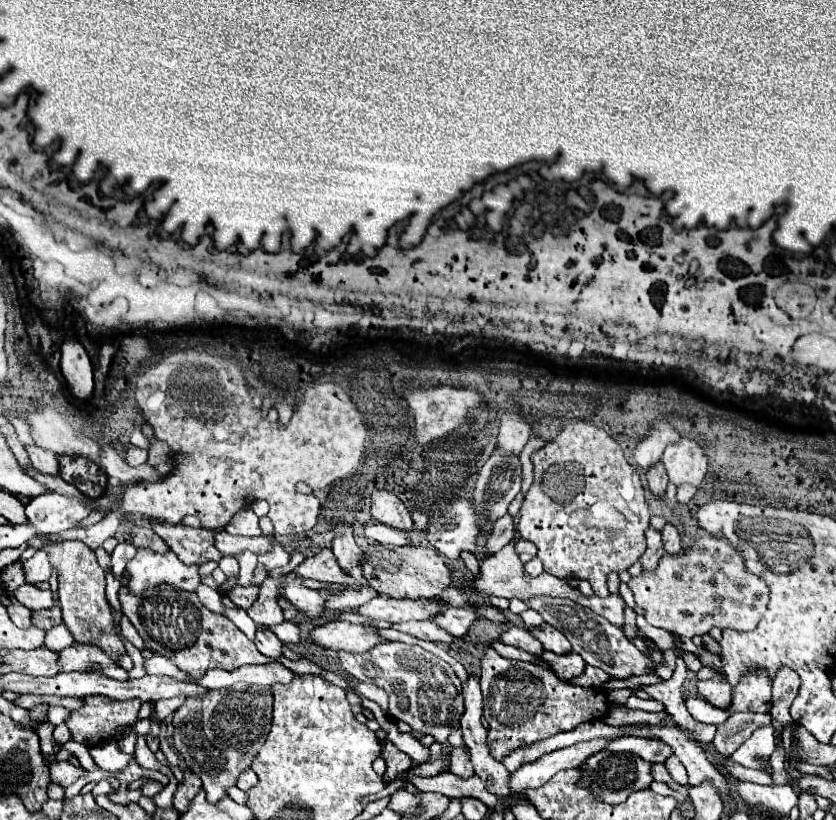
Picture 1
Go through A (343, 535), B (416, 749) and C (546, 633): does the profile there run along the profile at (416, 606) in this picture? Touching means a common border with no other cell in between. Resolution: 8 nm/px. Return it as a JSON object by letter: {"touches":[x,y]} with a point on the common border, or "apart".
{"A":"apart","B":"apart","C":"apart"}

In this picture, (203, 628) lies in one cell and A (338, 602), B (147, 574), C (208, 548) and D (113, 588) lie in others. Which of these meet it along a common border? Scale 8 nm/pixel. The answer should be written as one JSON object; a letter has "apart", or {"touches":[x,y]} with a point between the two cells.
{"A":"apart","B":{"touches":[154,587]},"C":"apart","D":{"touches":[118,594]}}

